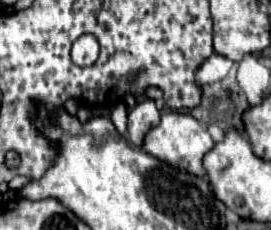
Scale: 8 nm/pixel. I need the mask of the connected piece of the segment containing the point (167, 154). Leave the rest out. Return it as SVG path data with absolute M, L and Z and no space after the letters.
M164 112L160 118L160 124L156 128L152 128L152 132L148 132L146 140L144 140L144 152L156 156L158 160L164 160L180 170L192 172L196 176L204 176L204 166L202 166L202 158L206 152L210 152L214 146L212 136L206 130L206 124L198 122L194 116L190 114L182 114L182 112Z

